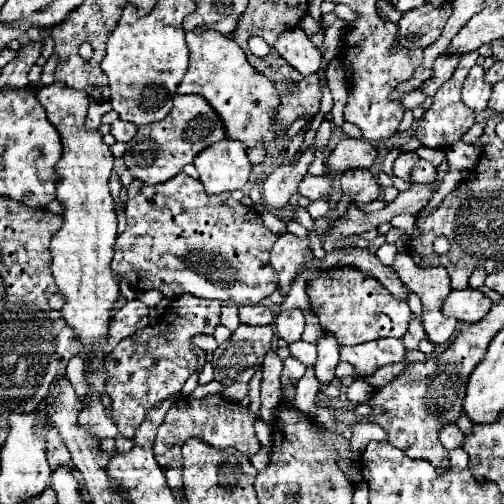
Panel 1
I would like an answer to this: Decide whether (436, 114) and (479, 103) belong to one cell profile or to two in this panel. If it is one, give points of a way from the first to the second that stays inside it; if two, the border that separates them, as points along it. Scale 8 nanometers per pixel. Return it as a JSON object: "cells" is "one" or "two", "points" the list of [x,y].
{"cells":"two","points":[[476,64],[469,71],[462,88],[463,103],[476,112]]}

